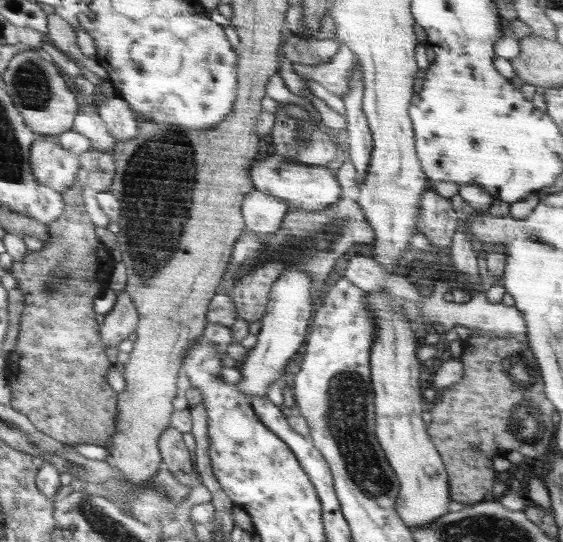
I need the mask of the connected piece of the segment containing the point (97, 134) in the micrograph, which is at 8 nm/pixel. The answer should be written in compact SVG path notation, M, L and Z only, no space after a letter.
M83 106L74 124L75 130L91 138L97 150L113 153L118 140L111 134L105 119L96 106Z

